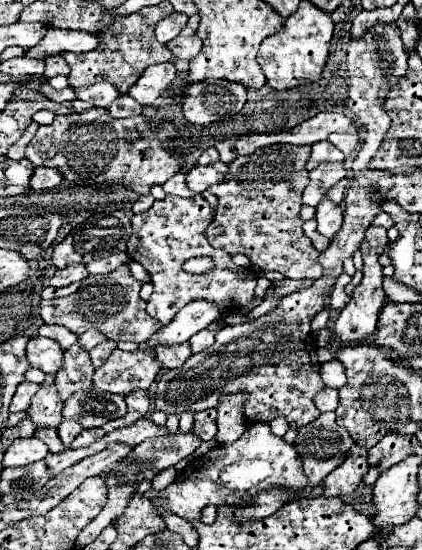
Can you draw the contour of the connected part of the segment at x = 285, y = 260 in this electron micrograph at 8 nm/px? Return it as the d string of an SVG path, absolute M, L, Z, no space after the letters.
M268 145L264 149L254 151L250 157L238 157L230 161L228 175L218 185L208 191L218 197L218 207L212 223L206 229L206 239L212 247L224 249L226 253L242 253L254 265L264 271L278 271L288 279L318 279L322 275L322 265L318 261L320 251L312 245L312 241L302 231L300 207L302 207L302 191L308 183L306 161L310 157L308 145Z

